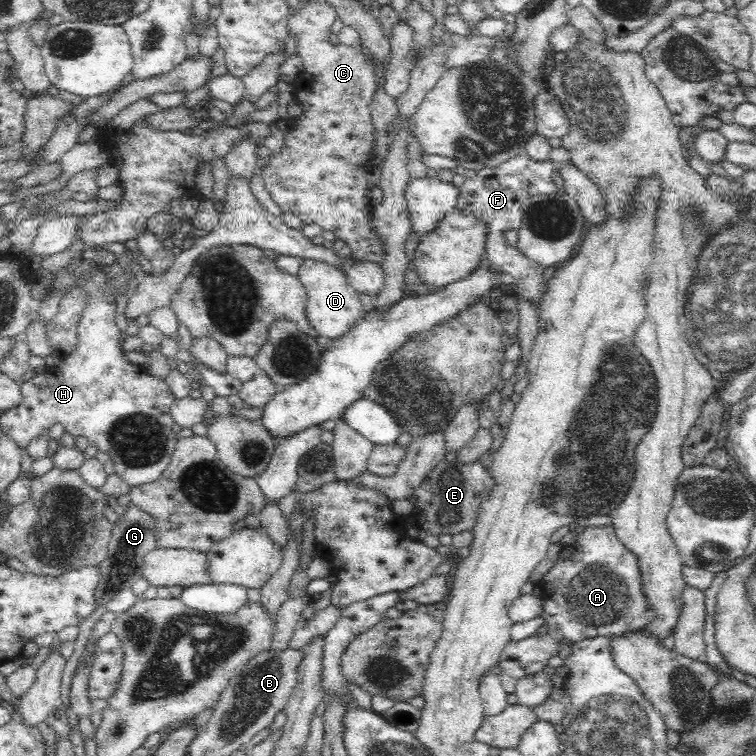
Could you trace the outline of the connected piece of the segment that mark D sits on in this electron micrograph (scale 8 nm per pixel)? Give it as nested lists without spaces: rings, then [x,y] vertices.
[[[302,259],[297,272],[299,281],[306,289],[306,317],[309,324],[318,331],[318,336],[336,339],[344,336],[363,314],[360,304],[360,293],[347,281],[347,276],[337,267],[330,266],[322,261]]]

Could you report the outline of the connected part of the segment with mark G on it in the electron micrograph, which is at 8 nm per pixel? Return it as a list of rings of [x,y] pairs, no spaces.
[[[131,503],[126,507],[125,515],[114,523],[107,558],[98,566],[102,578],[100,578],[100,582],[96,586],[96,594],[94,594],[97,606],[109,603],[114,596],[118,595],[118,592],[132,589],[133,584],[143,578],[144,558],[154,548],[157,548],[154,519]]]

